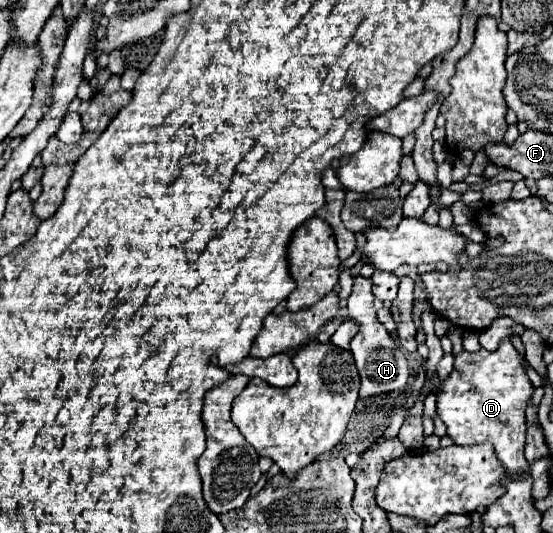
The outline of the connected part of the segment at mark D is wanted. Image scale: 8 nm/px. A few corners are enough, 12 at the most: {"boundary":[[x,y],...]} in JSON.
{"boundary":[[509,339],[461,351],[437,391],[459,445],[527,477],[533,385]]}

